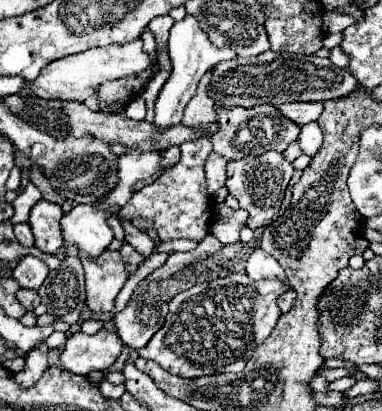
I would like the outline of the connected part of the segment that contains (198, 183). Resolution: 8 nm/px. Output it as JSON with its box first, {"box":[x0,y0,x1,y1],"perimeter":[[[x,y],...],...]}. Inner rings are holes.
{"box":[118,133,214,243],"perimeter":[[[202,133],[202,137],[198,137],[194,141],[184,141],[180,145],[180,151],[182,151],[180,161],[172,167],[166,167],[154,183],[136,191],[132,201],[124,209],[120,209],[118,219],[134,221],[134,219],[142,217],[142,219],[152,221],[160,241],[194,239],[200,243],[208,235],[212,215],[214,215],[212,197],[206,189],[206,171],[204,171],[206,159],[212,153],[210,137],[206,133]]]}

